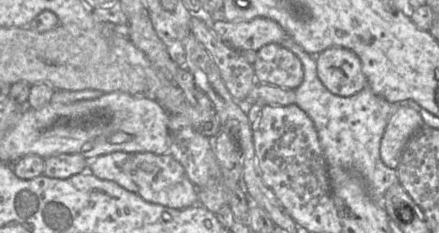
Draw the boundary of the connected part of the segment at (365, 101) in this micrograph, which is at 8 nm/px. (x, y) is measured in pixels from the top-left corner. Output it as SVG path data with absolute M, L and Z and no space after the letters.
M285 37L279 44L293 52L302 63L304 78L294 90L295 105L313 121L327 167L341 167L356 172L363 178L369 197L383 204L386 191L399 182L399 178L397 169L388 168L382 162L381 139L391 116L401 104L390 103L374 94L368 85L350 97L334 95L317 76L316 56L305 52L290 37Z

